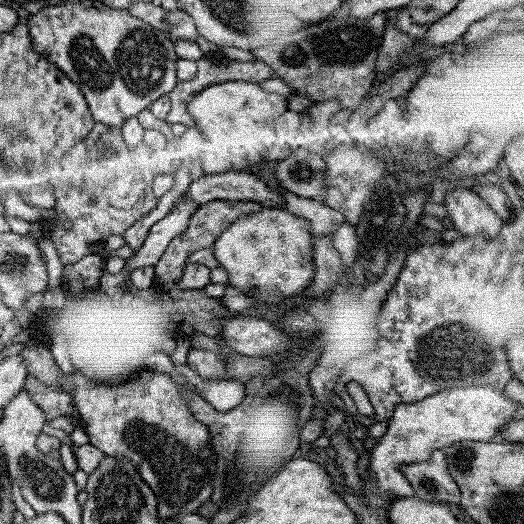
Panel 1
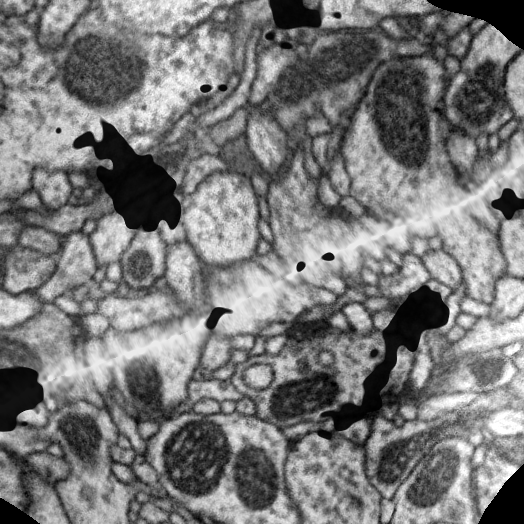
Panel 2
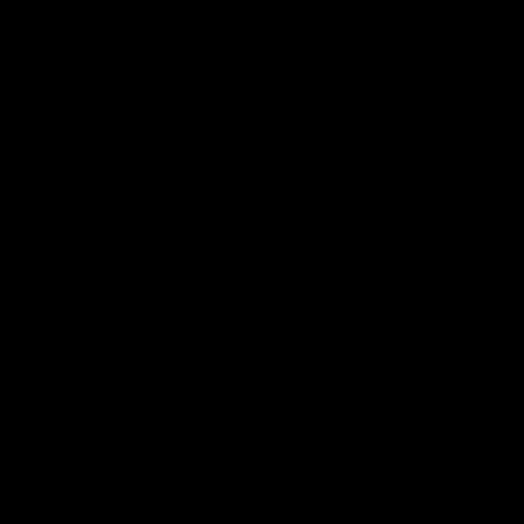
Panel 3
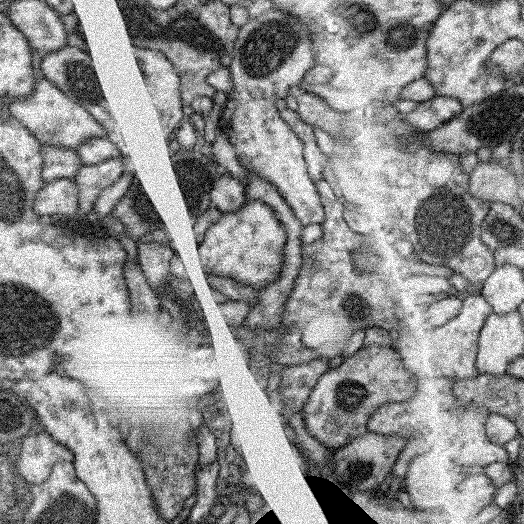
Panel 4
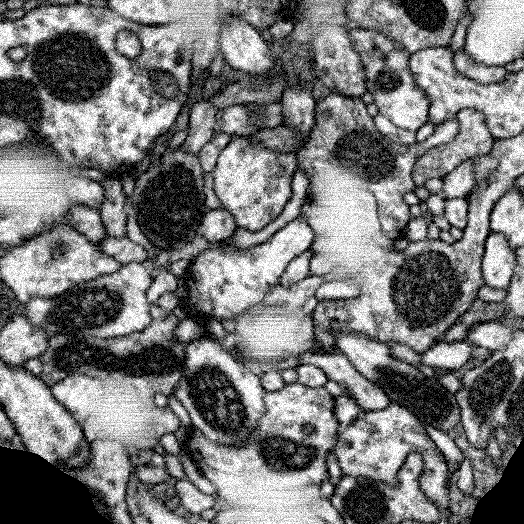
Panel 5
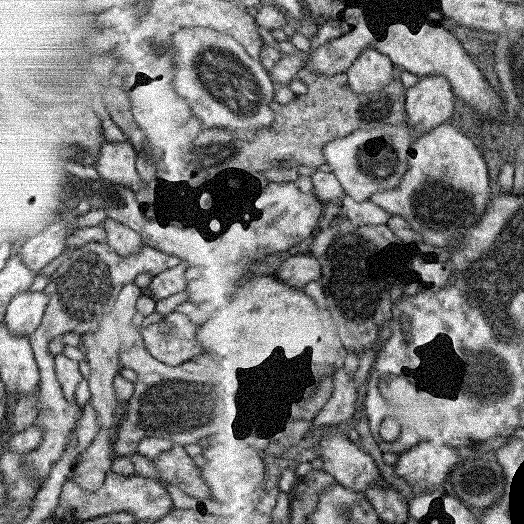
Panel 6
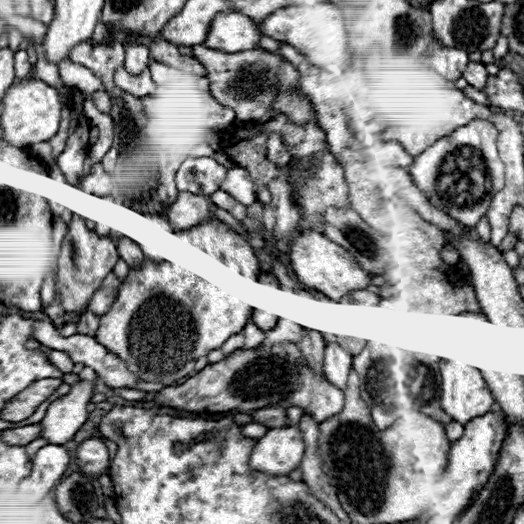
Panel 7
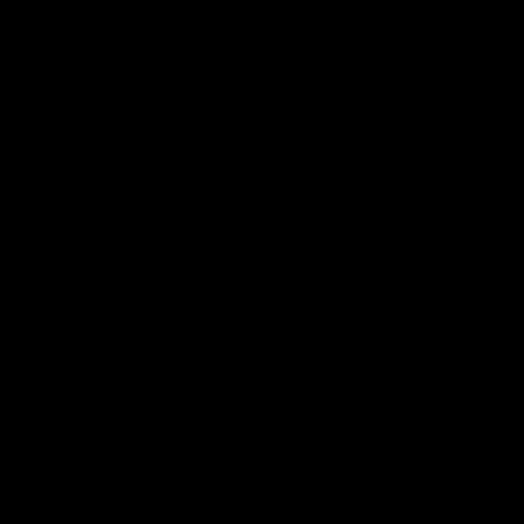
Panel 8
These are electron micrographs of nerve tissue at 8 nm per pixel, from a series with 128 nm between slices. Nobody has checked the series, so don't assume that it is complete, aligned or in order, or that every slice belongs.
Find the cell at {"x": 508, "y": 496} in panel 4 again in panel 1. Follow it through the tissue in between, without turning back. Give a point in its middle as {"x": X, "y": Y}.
{"x": 45, "y": 484}

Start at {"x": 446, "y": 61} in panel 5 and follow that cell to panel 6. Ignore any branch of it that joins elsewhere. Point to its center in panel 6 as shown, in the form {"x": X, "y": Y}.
{"x": 119, "y": 495}

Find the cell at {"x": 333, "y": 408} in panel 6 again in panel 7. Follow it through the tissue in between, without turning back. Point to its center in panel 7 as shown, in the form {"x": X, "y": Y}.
{"x": 80, "y": 350}

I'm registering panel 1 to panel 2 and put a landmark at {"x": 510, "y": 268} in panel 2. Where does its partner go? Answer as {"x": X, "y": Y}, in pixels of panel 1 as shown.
{"x": 30, "y": 384}

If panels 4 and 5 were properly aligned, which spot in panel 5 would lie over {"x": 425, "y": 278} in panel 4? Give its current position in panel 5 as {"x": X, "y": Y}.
{"x": 424, "y": 234}

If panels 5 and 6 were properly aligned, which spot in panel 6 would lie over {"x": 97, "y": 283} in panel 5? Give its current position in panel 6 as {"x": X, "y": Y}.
{"x": 391, "y": 171}

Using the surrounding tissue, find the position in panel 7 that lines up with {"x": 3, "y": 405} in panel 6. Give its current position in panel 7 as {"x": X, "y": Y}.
{"x": 147, "y": 16}

